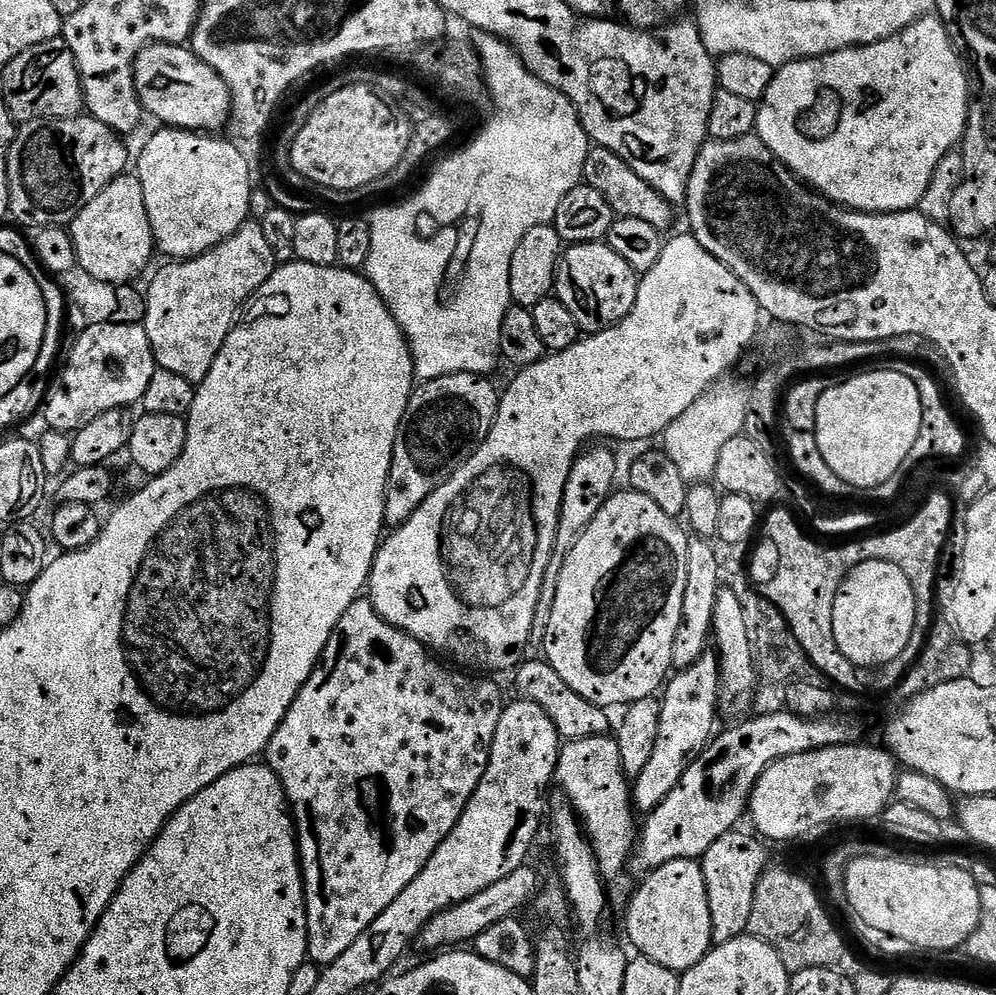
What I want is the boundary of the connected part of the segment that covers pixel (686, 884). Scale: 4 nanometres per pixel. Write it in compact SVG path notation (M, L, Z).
M700 860L666 862L643 877L644 885L628 904L628 936L639 955L650 958L671 972L683 974L698 966L713 947L710 905Z

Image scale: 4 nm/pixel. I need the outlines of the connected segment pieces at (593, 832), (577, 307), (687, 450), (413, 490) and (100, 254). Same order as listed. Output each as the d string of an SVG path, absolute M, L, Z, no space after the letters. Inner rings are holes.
M609 735L587 736L567 741L556 759L555 783L565 792L567 803L579 817L587 841L596 856L605 881L616 880L629 867L630 857L638 843L638 820L632 817L634 801L629 777L624 775L620 747Z
M608 243L574 244L561 255L560 262L556 266L554 295L564 303L566 310L570 310L570 314L574 314L578 326L585 333L591 334L602 332L606 328L613 328L618 321L626 318L626 314L630 314L630 310L638 298L640 283L638 274L630 266L630 262L626 262L626 258L621 258L619 254L614 254L614 250Z
M724 384L713 387L686 410L662 434L662 451L678 466L678 474L687 480L689 485L700 485L711 481L716 474L718 454L730 438L745 431L744 423L750 420L748 410L748 392L740 384ZM721 387L721 388L720 388Z
M455 372L425 380L413 391L394 442L388 490L384 494L384 523L405 524L436 487L479 448L496 421L501 393L489 377L475 372Z
M125 174L111 180L102 194L73 218L70 231L76 262L83 272L113 286L134 279L151 262L156 248L140 177Z

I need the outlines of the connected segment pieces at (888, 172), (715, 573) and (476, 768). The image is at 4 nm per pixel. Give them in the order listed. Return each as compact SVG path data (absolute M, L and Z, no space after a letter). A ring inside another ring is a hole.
M929 14L915 20L910 26L906 26L906 30L902 30L898 34L894 34L885 40L879 40L873 44L861 44L859 48L843 48L837 52L831 52L825 56L812 56L809 60L796 60L792 64L785 64L773 75L770 86L766 90L763 100L759 101L758 111L756 114L756 131L755 135L760 137L760 140L772 153L780 159L780 161L794 173L796 179L807 184L809 188L817 191L820 195L832 201L833 204L839 204L842 208L852 208L856 212L911 212L920 203L920 199L926 194L926 190L930 184L930 178L933 177L933 172L938 166L938 162L942 160L947 152L953 151L963 141L964 131L968 128L968 110L970 107L970 95L968 96L968 80L970 84L970 76L964 73L964 64L960 61L960 56L956 53L956 48L952 45L952 40L948 37L950 32L949 25L935 15Z
M692 534L688 536L688 545L686 546L686 588L682 598L682 620L678 626L672 650L672 668L676 670L688 670L693 665L696 665L709 647L710 637L713 635L712 618L714 616L715 596L722 587L722 576L720 580L720 560L716 557L717 545L715 543L712 545L711 542L711 539L700 535Z
M358 598L348 610L346 614L342 614L342 618L338 622L338 626L332 631L332 637L328 639L328 645L324 647L324 654L320 658L320 663L316 665L315 670L310 674L310 678L294 698L294 702L290 706L290 710L270 738L266 749L266 763L268 767L274 770L274 774L278 774L278 778L284 787L284 793L288 799L288 807L292 814L292 822L296 825L296 842L300 845L300 873L304 875L304 909L306 910L306 922L308 923L308 955L307 959L317 966L327 966L334 962L334 958L341 956L344 951L354 943L354 938L358 938L358 934L362 934L362 930L366 930L370 926L370 922L374 922L374 918L378 918L378 914L382 914L382 910L386 910L386 906L390 906L390 902L394 902L394 898L398 898L398 894L402 894L402 890L406 890L406 886L410 886L410 882L414 882L414 878L426 866L426 862L434 854L434 850L448 837L454 830L454 826L460 821L460 816L464 812L464 807L468 805L468 800L474 794L474 790L479 786L482 774L488 765L488 752L492 749L492 739L494 738L494 730L498 730L498 718L500 713L506 707L506 700L500 697L500 688L495 684L495 679L480 678L484 680L475 680L475 675L465 674L463 671L457 670L455 667L443 668L439 664L441 661L429 649L425 648L419 640L415 640L413 636L409 636L407 632L403 632L400 628L395 628L390 622L386 622L376 613L376 608L372 604L371 599Z

